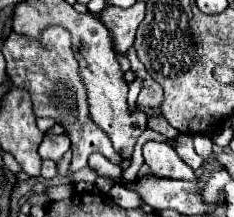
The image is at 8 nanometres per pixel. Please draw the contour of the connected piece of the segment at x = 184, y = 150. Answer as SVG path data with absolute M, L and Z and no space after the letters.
M180 134L180 138L182 138L182 142L176 146L176 152L178 152L178 156L182 158L182 162L186 162L192 170L198 170L200 166L202 166L202 158L196 154L196 150L194 150L194 146L192 146L192 136L188 136L188 134Z

